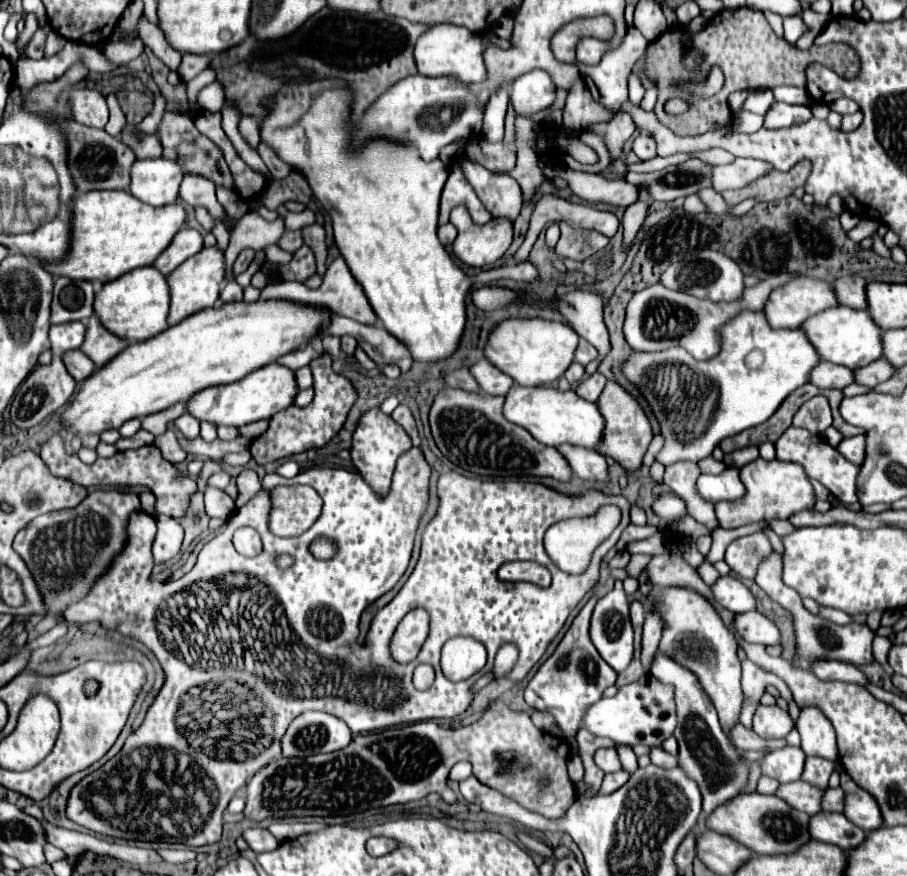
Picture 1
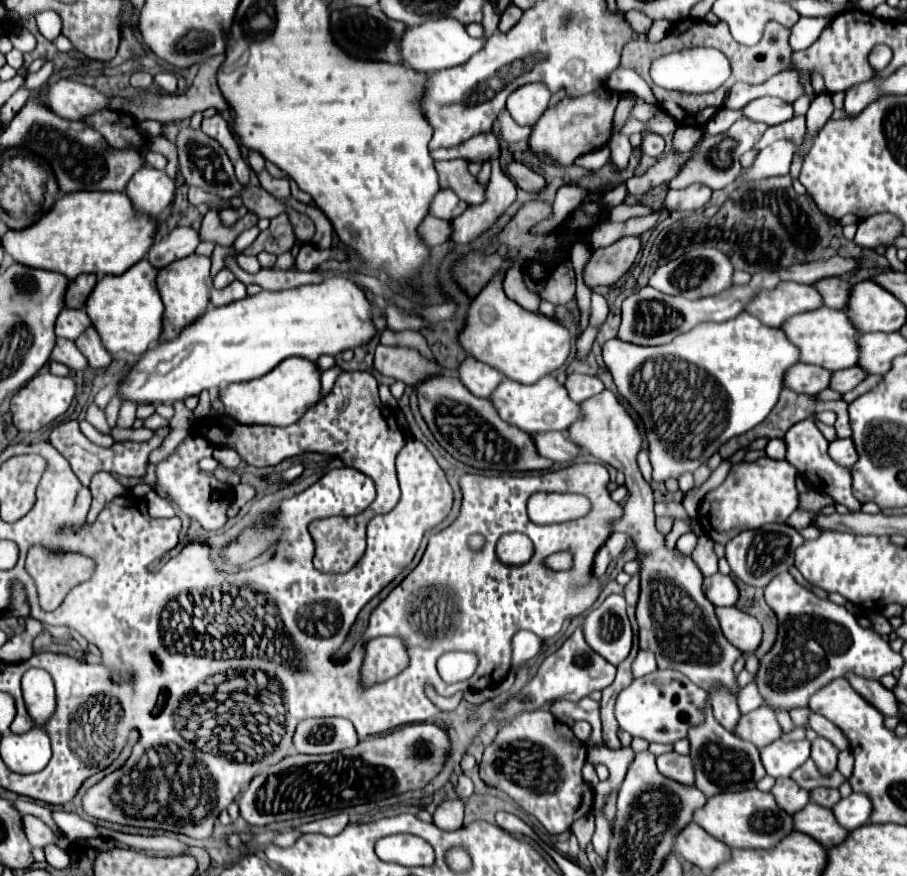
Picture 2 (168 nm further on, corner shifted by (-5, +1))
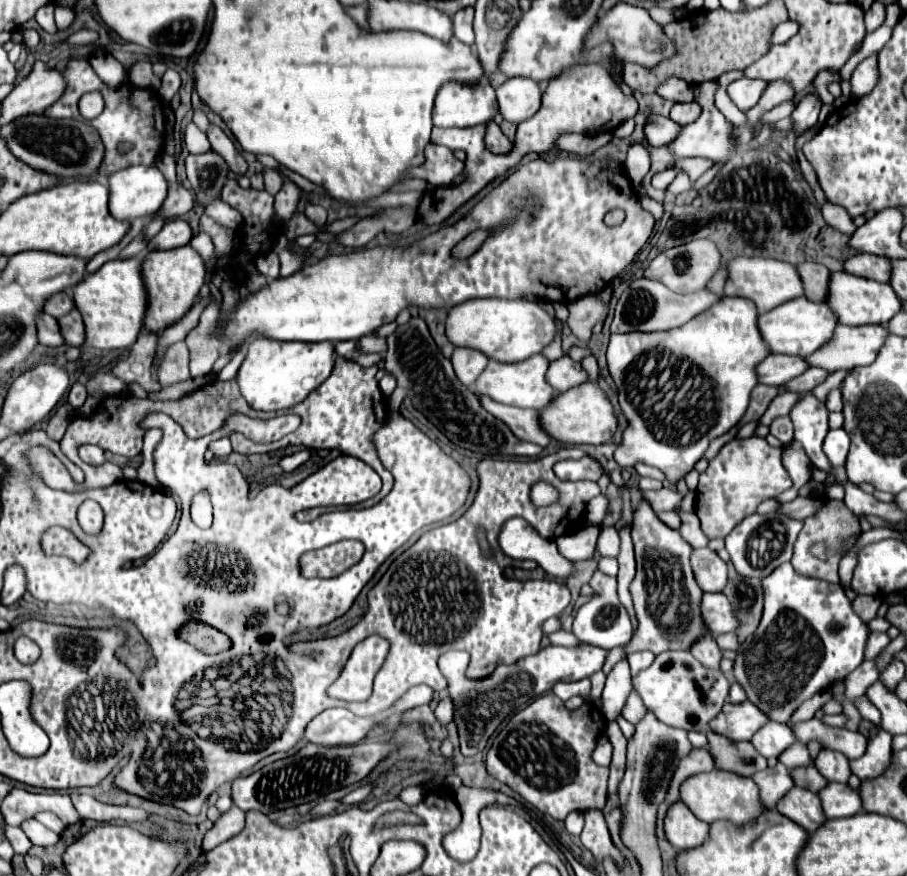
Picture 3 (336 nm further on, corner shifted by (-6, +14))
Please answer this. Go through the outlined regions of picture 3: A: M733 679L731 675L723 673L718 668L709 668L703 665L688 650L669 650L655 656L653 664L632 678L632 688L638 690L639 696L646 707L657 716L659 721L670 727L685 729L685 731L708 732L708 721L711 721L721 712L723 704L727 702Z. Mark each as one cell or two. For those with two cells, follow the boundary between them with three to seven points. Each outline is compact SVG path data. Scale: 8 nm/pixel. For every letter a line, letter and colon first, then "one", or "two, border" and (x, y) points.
A: one

